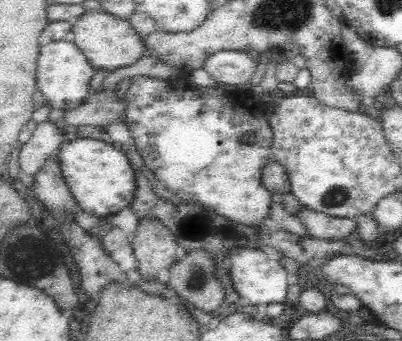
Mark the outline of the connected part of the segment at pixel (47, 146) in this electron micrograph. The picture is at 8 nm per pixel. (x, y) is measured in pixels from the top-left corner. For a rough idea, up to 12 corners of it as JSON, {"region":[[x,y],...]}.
{"region":[[37,124],[21,147],[21,172],[35,175],[62,144],[62,124]]}

